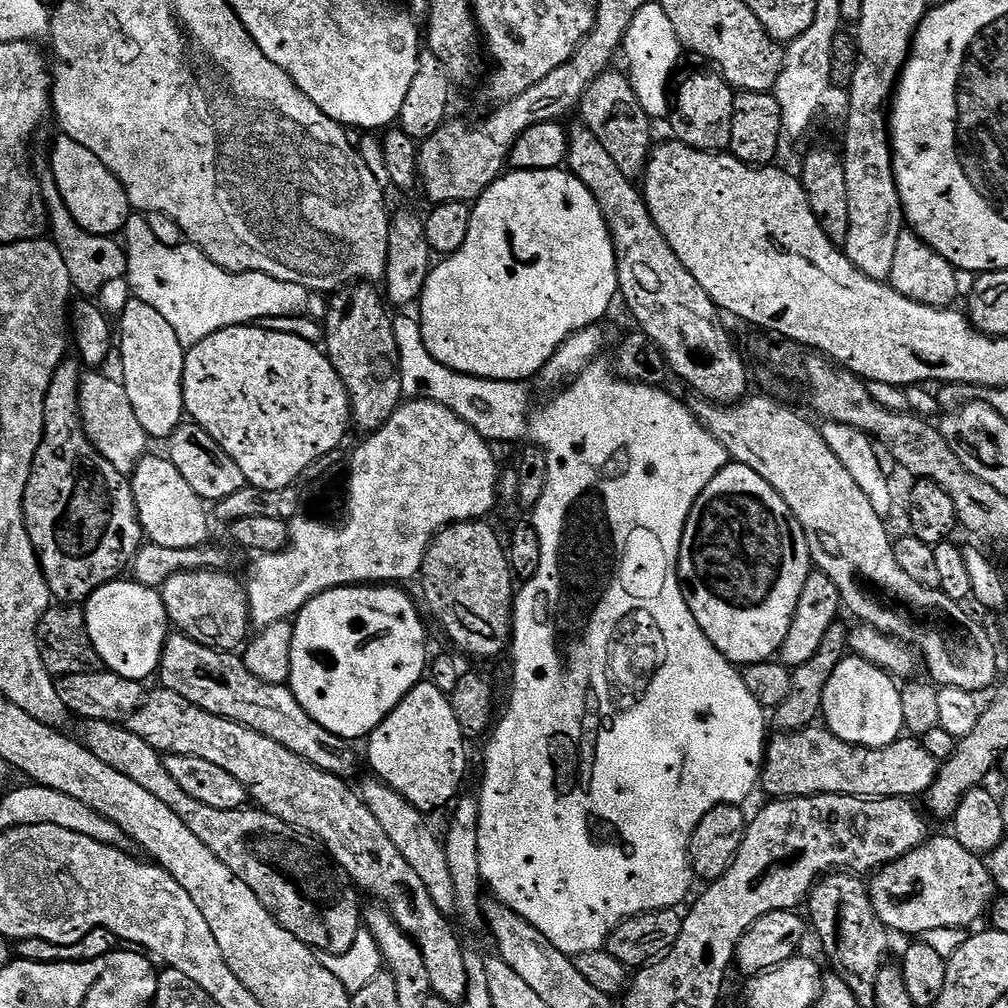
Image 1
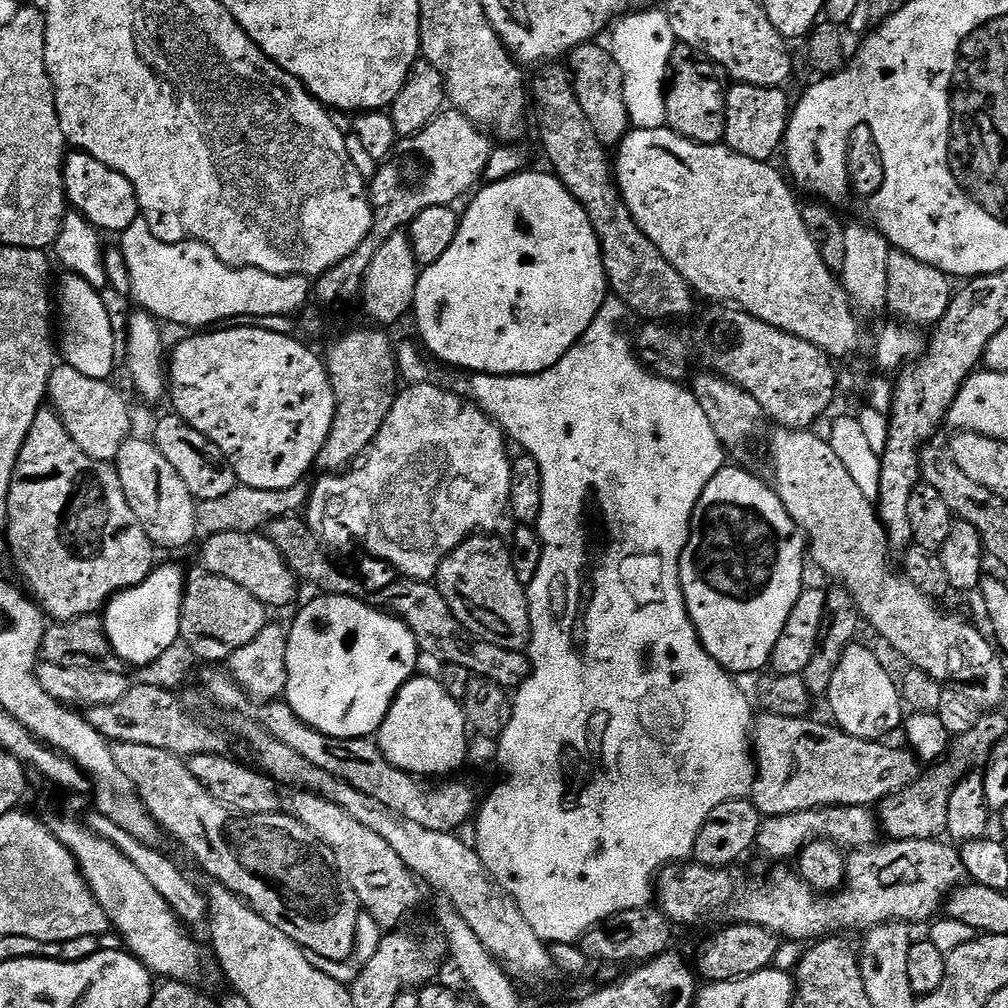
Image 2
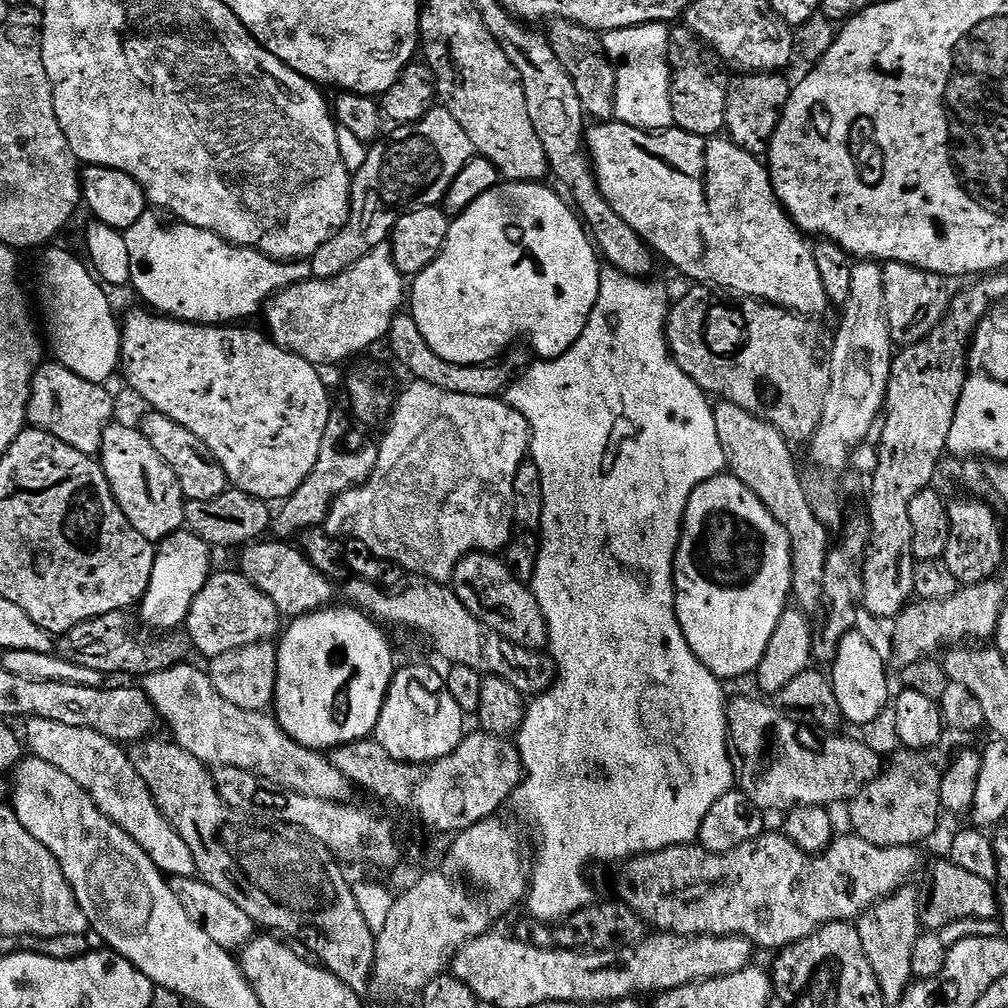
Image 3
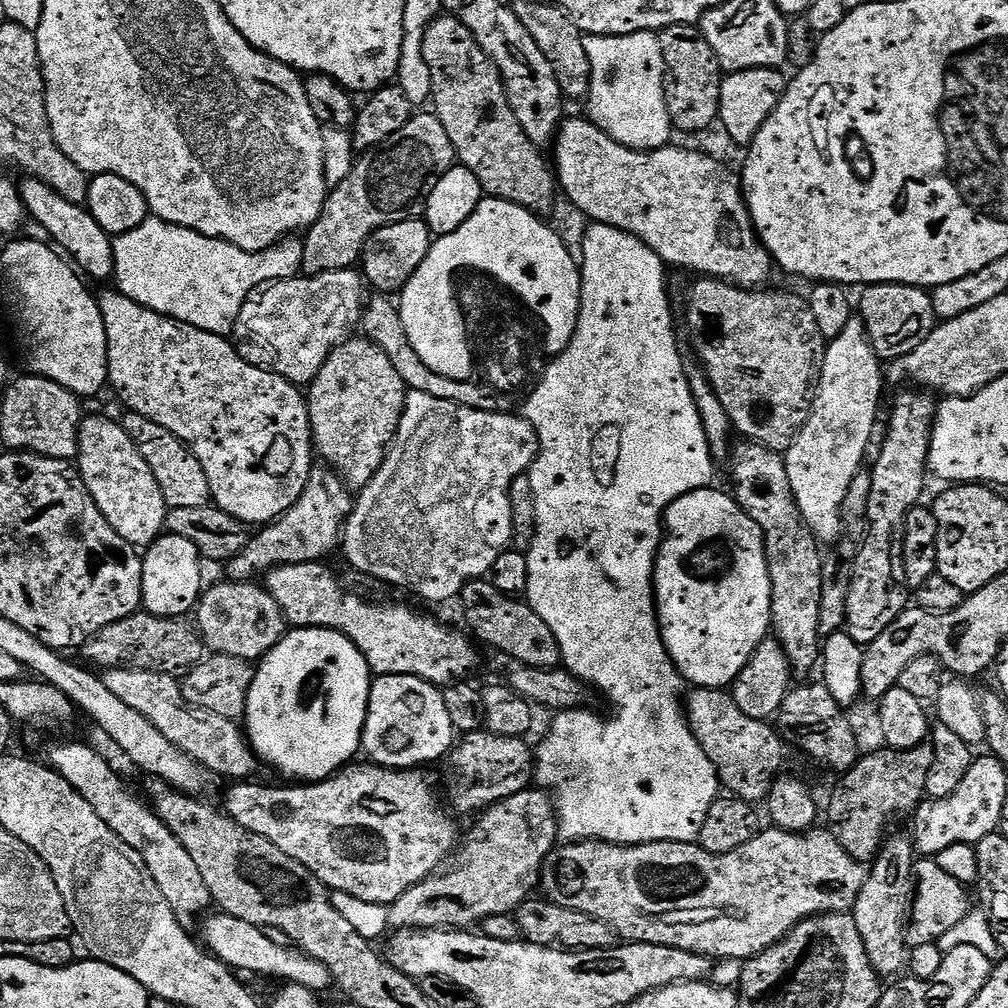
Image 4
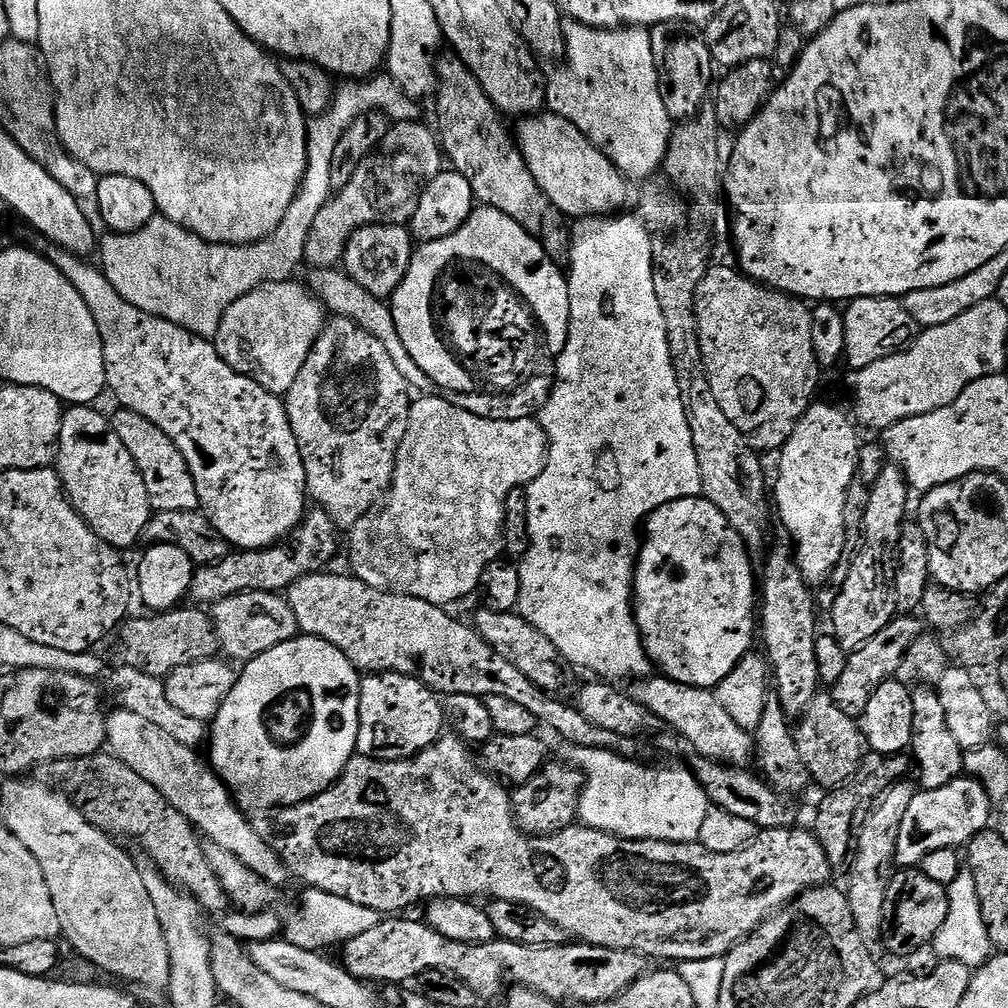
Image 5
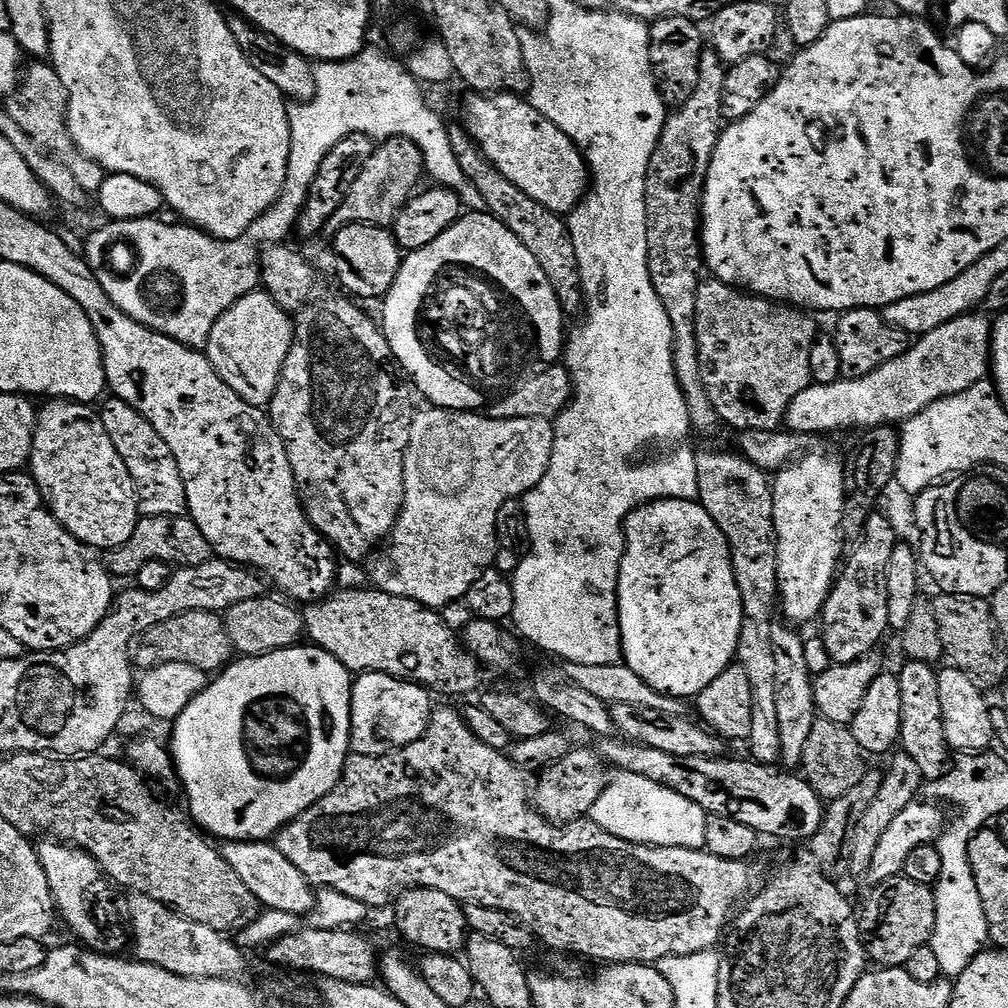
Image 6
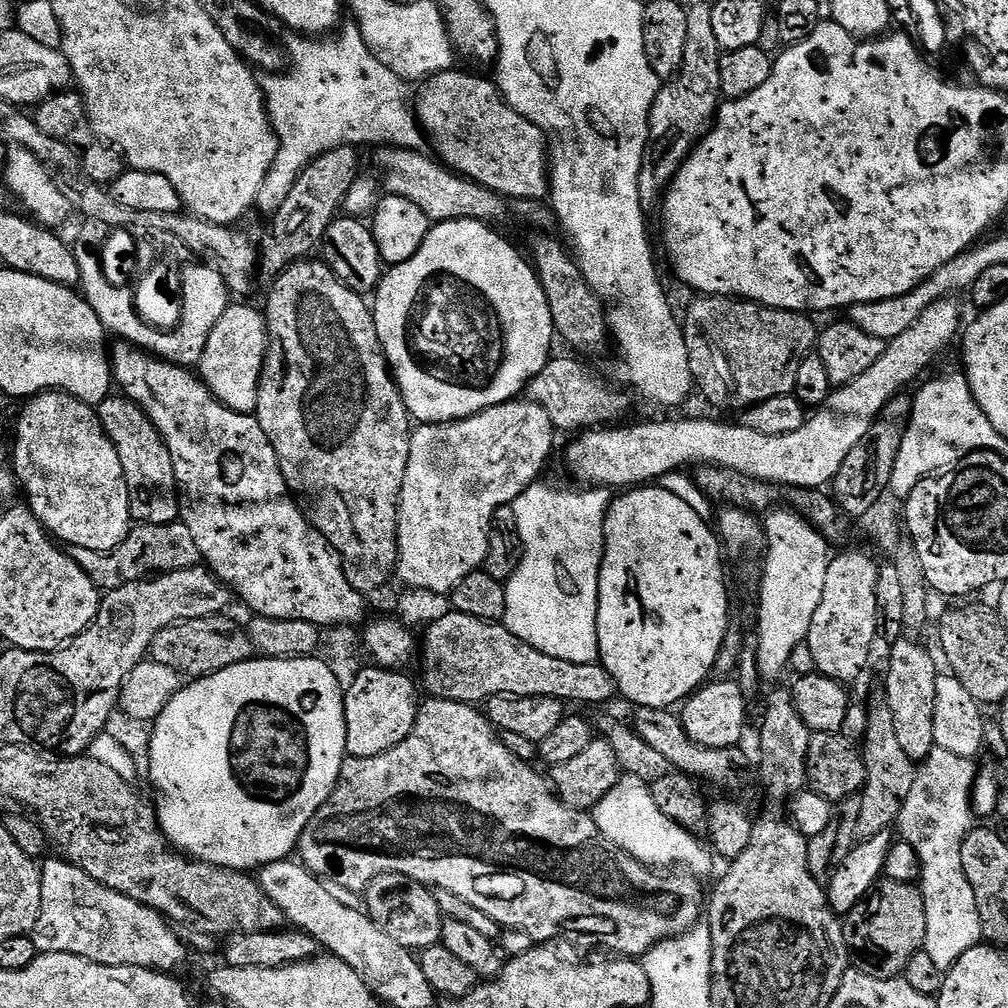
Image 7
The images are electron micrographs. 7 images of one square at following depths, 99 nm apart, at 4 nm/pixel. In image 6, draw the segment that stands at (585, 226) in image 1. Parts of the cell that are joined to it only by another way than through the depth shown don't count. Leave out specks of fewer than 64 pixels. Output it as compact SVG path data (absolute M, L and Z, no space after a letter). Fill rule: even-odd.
M474 212L461 215L455 224L442 233L430 246L422 246L417 252L407 253L401 259L400 269L394 278L391 292L383 297L384 320L382 331L387 340L392 341L392 357L401 369L408 371L407 379L416 380L415 391L428 399L429 405L437 408L449 408L451 412L471 412L479 409L480 394L488 390L489 397L501 397L507 394L509 385L500 384L503 380L512 380L513 372L506 362L491 366L490 378L482 378L476 374L476 384L470 388L462 380L462 366L449 369L438 365L436 372L424 368L424 362L432 362L428 351L428 320L424 316L424 308L436 310L454 310L454 294L442 292L442 288L432 282L432 272L440 268L448 260L468 260L468 264L480 264L488 272L493 272L496 280L507 284L510 294L520 297L524 308L532 312L530 328L524 336L526 342L526 374L535 374L550 370L561 359L566 343L566 313L560 309L558 294L554 294L554 286L550 286L550 278L546 278L546 270L538 266L534 254L522 246L522 242L500 220L488 212ZM530 346L538 346L536 350ZM404 367L404 368L403 368ZM412 379L412 380L411 380Z

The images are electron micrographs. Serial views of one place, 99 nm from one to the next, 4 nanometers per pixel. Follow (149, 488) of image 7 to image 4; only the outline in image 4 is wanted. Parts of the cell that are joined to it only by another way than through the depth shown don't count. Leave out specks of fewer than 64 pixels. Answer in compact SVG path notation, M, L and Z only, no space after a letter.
M131 410L123 413L122 423L126 434L138 446L138 454L146 458L146 466L150 466L154 478L158 478L158 486L162 490L162 498L168 503L169 509L178 510L193 508L194 506L209 507L212 504L210 482L206 482L206 470L202 470L202 462L180 441L166 426L158 426L150 418Z

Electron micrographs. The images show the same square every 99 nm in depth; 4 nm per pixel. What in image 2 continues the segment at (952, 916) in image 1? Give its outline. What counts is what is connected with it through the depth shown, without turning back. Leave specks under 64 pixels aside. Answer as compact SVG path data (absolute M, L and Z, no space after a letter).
M893 840L879 846L869 846L853 851L846 860L846 883L835 894L813 892L809 884L805 884L795 871L787 872L787 867L780 866L769 878L768 884L759 884L756 880L744 880L735 876L732 868L707 868L695 862L669 866L659 873L654 884L654 900L661 912L672 921L673 925L696 924L707 916L729 916L729 921L737 924L753 924L764 928L774 935L788 940L815 941L827 937L835 928L867 929L873 924L901 923L915 926L919 920L928 920L942 905L949 895L965 883L964 867L959 851L954 847L947 848L934 840Z

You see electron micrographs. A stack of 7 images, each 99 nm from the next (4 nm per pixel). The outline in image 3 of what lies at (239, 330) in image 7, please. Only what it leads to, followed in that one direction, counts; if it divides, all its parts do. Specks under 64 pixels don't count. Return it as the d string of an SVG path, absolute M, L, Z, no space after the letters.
M391 247L375 248L366 258L362 258L350 270L335 276L332 280L305 279L305 284L294 284L282 288L263 309L262 317L268 323L267 335L272 344L292 353L298 359L317 366L340 364L351 356L367 350L387 337L392 319L401 311L400 303L406 300L406 278L395 266Z

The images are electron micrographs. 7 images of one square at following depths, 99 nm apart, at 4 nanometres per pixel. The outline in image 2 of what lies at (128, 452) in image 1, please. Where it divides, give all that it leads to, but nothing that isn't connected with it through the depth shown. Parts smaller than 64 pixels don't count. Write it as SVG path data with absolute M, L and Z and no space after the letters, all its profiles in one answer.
M61 363L52 369L50 382L48 383L47 403L53 412L58 414L60 421L66 426L66 434L86 454L95 460L105 462L115 461L118 450L124 445L125 440L129 439L132 428L132 416L128 413L128 404L124 401L124 396L115 388L115 383L106 380L95 380L86 378L84 374L78 374L70 365Z

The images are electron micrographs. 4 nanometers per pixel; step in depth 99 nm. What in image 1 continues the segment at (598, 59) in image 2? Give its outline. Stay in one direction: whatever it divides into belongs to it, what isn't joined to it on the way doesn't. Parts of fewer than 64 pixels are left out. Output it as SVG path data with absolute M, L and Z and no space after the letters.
M609 70L594 78L578 105L579 119L602 142L602 147L614 158L622 174L636 182L644 175L644 167L648 165L648 156L654 147L652 140L653 121L646 114L642 102L632 89L632 81L623 71Z

